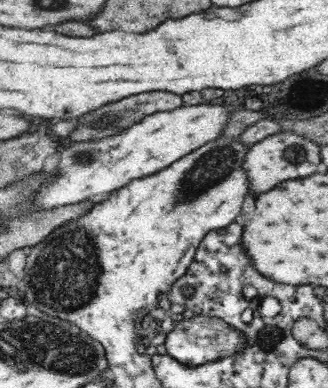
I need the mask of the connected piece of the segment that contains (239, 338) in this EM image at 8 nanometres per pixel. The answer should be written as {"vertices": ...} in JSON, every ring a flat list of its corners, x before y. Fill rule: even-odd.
{"vertices":[[202,313,175,323,173,329,164,337,168,355,176,359,179,367,185,368,213,364,225,358,240,356,250,348,251,341,237,326,219,317]]}

